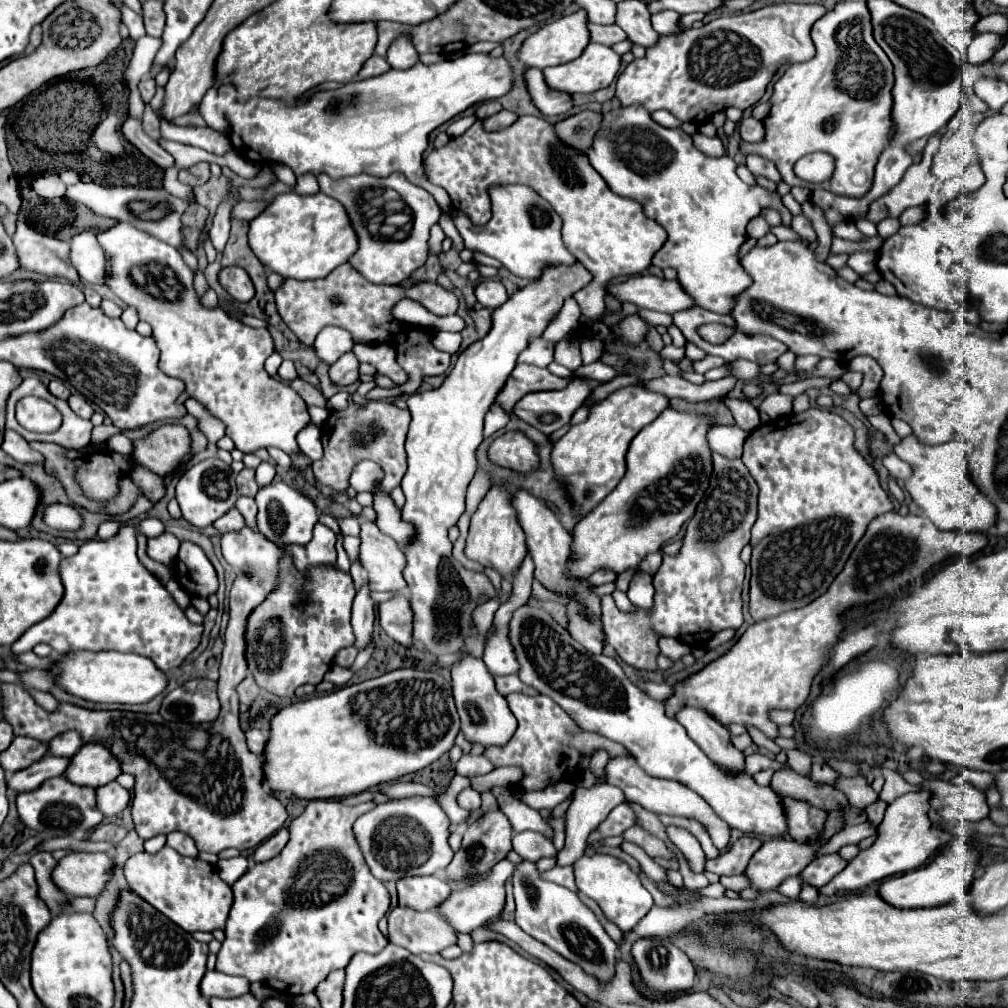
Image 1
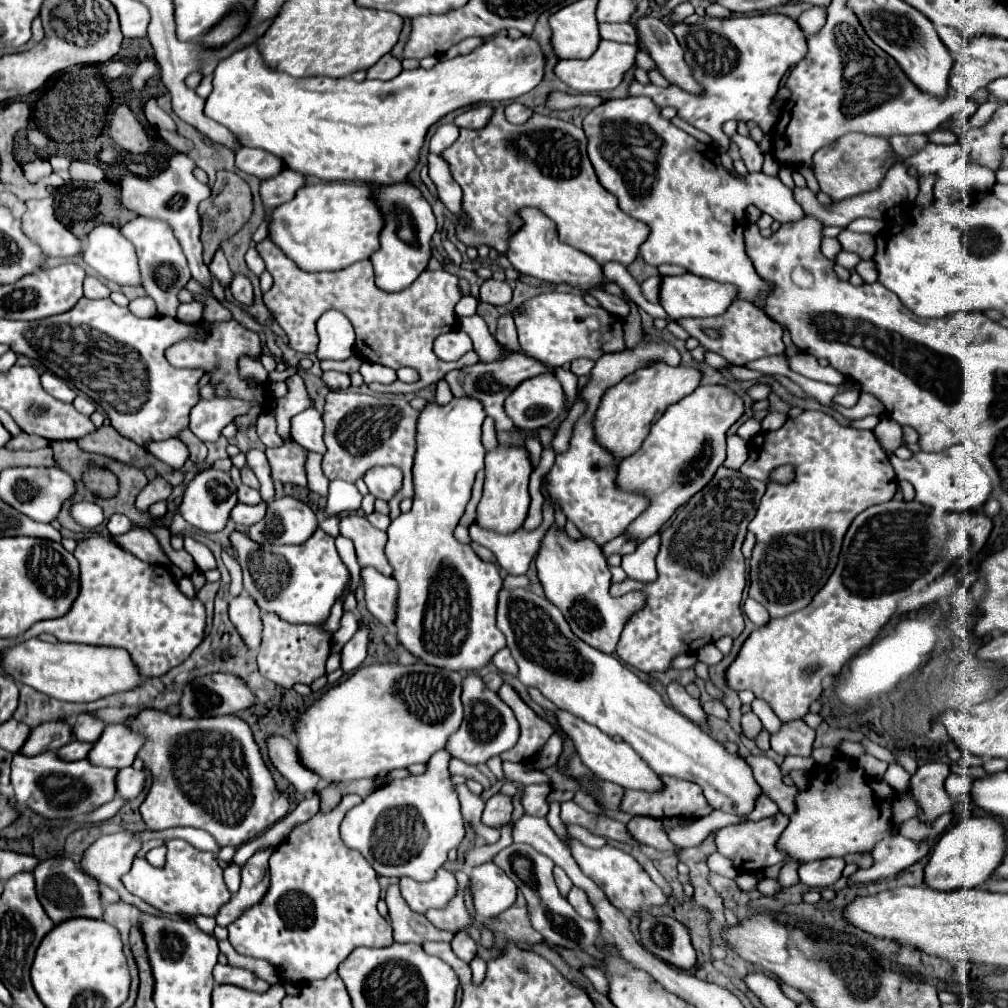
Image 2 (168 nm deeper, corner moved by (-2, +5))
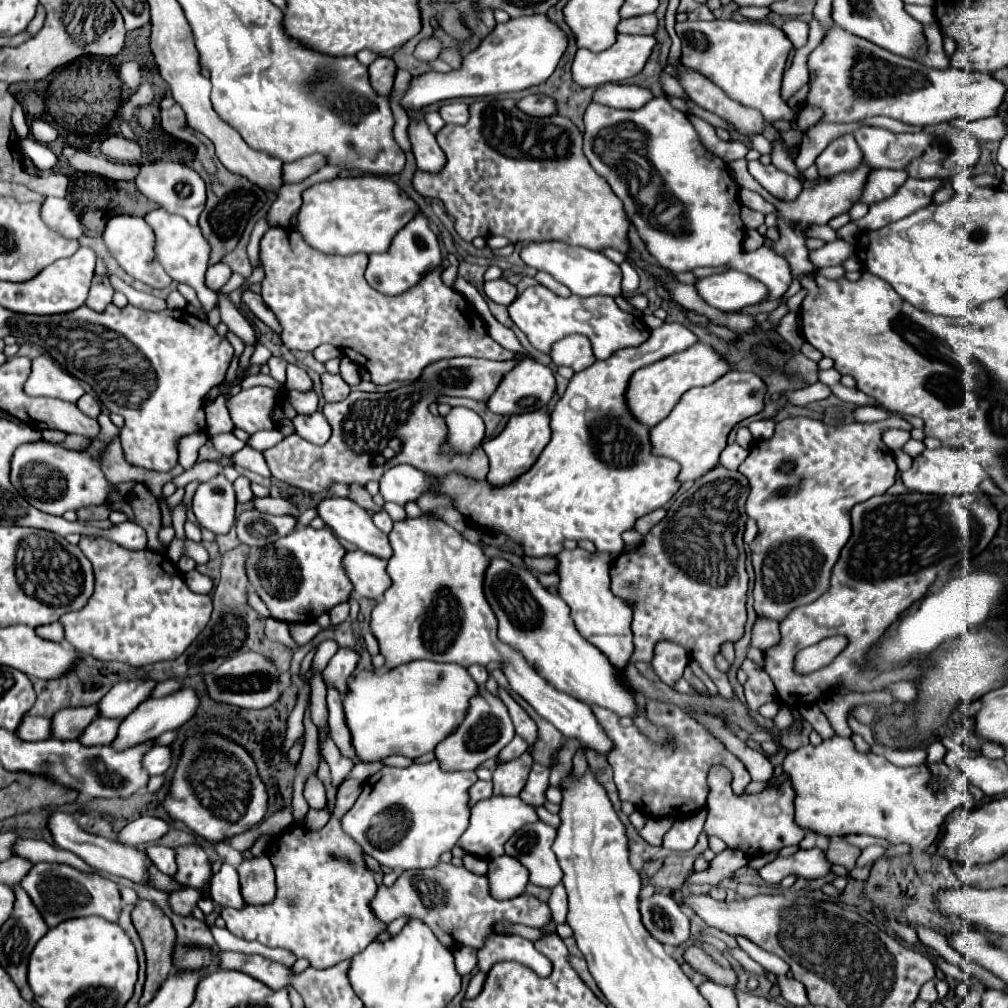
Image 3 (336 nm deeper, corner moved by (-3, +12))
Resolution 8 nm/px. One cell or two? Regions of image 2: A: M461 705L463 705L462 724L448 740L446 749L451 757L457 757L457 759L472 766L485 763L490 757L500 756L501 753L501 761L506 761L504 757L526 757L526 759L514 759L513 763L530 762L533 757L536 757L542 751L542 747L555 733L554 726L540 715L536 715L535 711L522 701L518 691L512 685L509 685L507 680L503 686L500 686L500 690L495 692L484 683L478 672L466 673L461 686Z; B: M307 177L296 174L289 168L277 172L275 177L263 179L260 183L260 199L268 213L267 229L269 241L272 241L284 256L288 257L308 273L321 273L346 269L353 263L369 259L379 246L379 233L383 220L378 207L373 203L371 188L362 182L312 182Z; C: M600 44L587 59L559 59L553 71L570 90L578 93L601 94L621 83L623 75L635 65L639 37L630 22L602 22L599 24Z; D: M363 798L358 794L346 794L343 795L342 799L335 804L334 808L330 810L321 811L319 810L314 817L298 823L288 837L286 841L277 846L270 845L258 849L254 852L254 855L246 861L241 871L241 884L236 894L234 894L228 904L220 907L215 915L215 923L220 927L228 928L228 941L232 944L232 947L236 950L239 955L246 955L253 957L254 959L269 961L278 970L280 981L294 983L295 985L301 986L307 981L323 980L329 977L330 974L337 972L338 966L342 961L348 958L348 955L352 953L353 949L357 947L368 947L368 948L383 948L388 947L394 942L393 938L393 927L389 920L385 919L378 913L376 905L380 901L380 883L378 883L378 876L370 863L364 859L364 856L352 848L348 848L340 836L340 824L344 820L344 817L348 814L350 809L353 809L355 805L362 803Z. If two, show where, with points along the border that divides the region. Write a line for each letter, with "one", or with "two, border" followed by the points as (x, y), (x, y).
A: two, border (497, 692), (499, 698), (512, 711), (518, 723), (516, 743), (502, 753)
B: two, border (307, 182), (293, 194), (291, 199), (275, 206), (268, 213)
C: two, border (601, 39), (619, 42), (636, 44)
D: two, border (276, 846), (268, 859), (268, 885), (261, 899), (246, 907), (228, 927)

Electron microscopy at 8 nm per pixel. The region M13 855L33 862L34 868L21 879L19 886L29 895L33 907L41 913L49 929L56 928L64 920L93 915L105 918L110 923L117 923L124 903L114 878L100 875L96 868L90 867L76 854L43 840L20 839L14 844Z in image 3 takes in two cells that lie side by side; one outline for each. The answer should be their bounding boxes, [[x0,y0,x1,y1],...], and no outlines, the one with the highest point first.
[[13,839,99,875],[19,863,124,928]]

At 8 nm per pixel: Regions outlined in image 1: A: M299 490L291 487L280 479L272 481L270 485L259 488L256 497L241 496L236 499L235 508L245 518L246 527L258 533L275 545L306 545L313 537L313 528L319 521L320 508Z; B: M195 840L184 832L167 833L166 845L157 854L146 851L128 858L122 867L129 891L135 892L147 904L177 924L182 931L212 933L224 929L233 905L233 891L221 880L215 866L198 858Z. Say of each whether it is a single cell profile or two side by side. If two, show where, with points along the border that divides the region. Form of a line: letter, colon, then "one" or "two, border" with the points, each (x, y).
A: two, border (255, 497), (255, 524), (257, 530)
B: two, border (164, 845), (173, 847), (184, 856), (197, 857)

